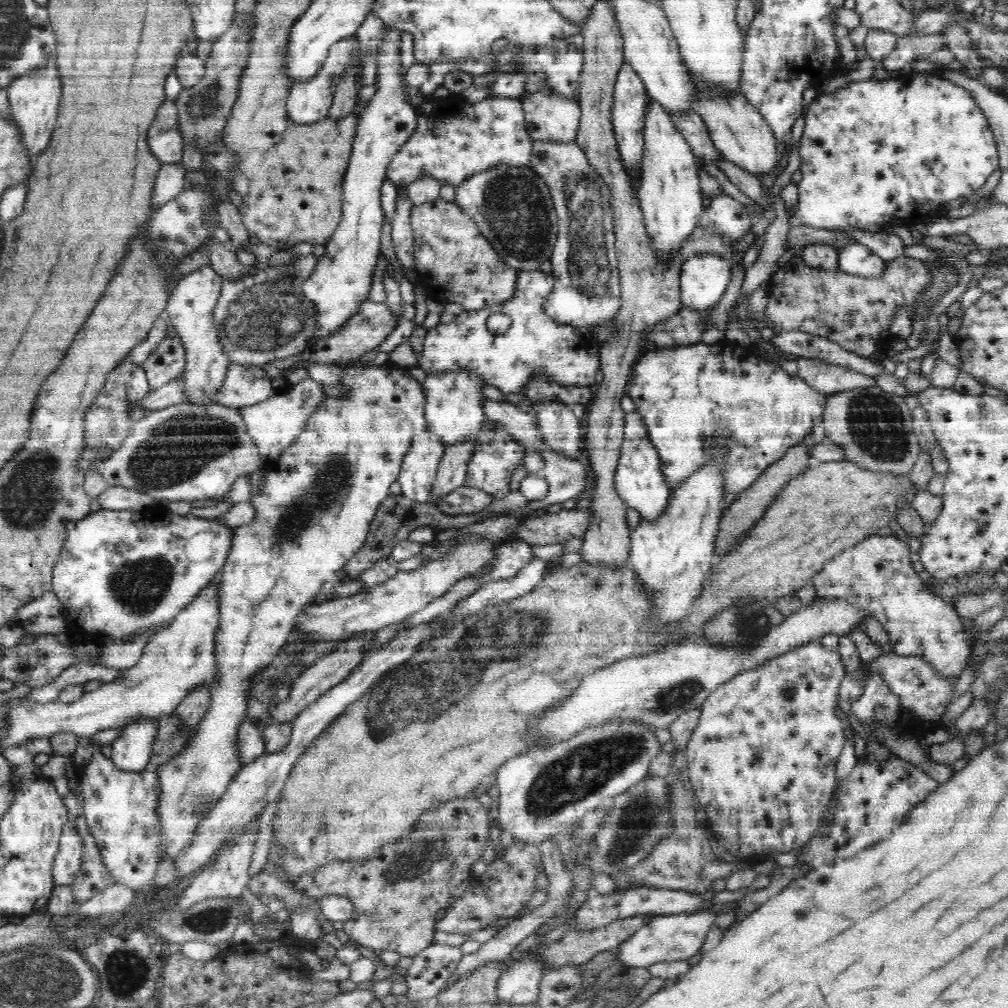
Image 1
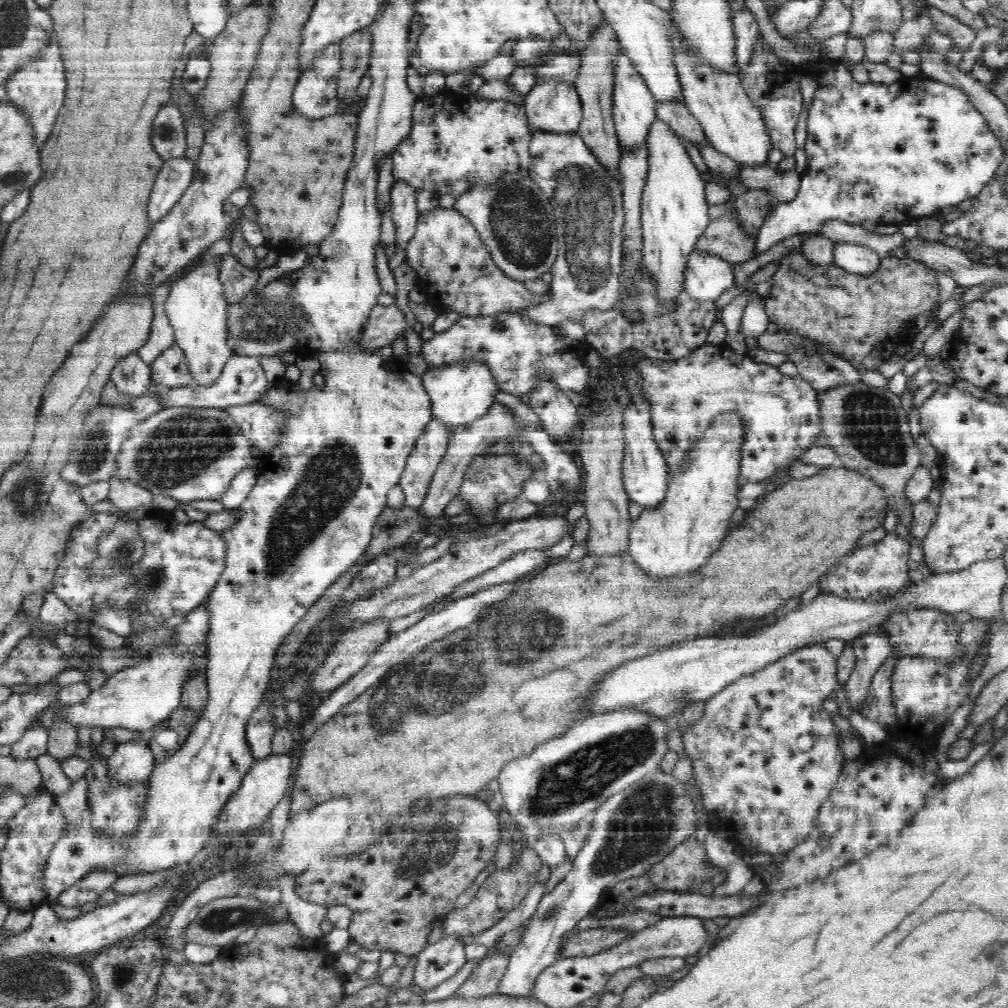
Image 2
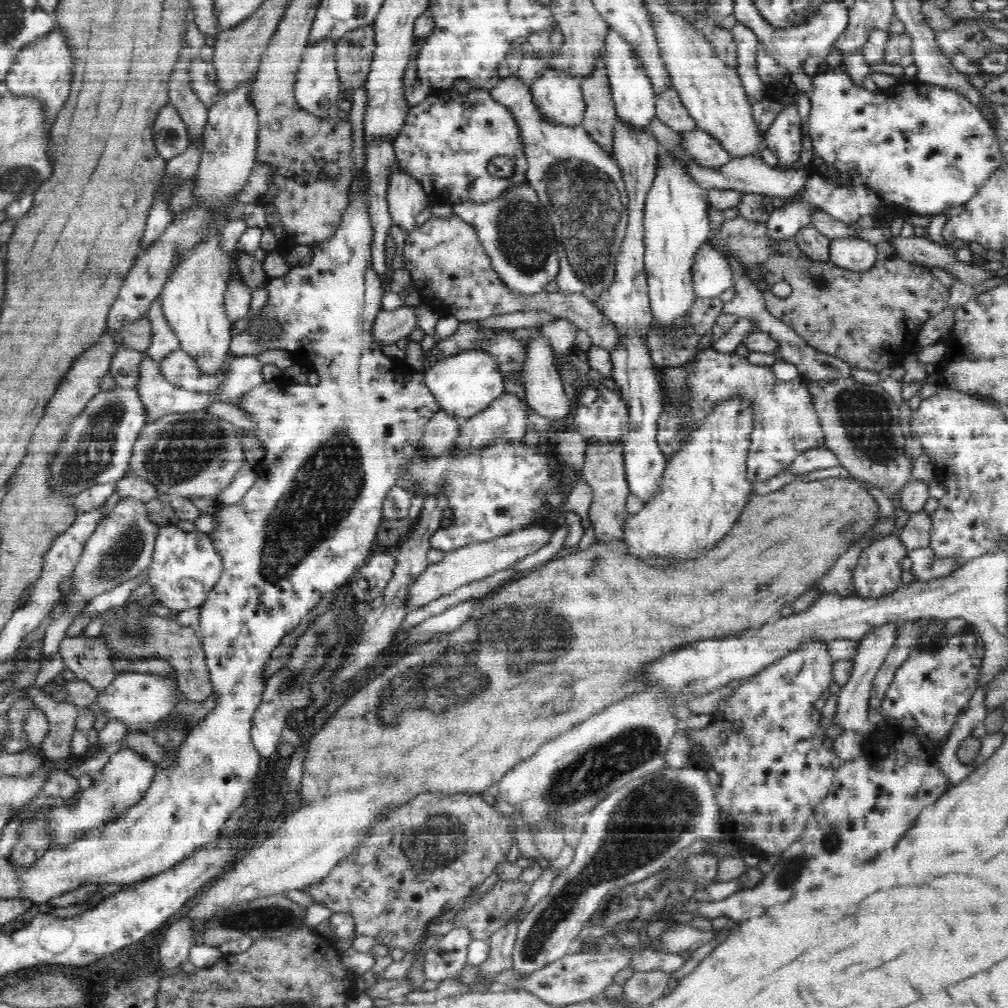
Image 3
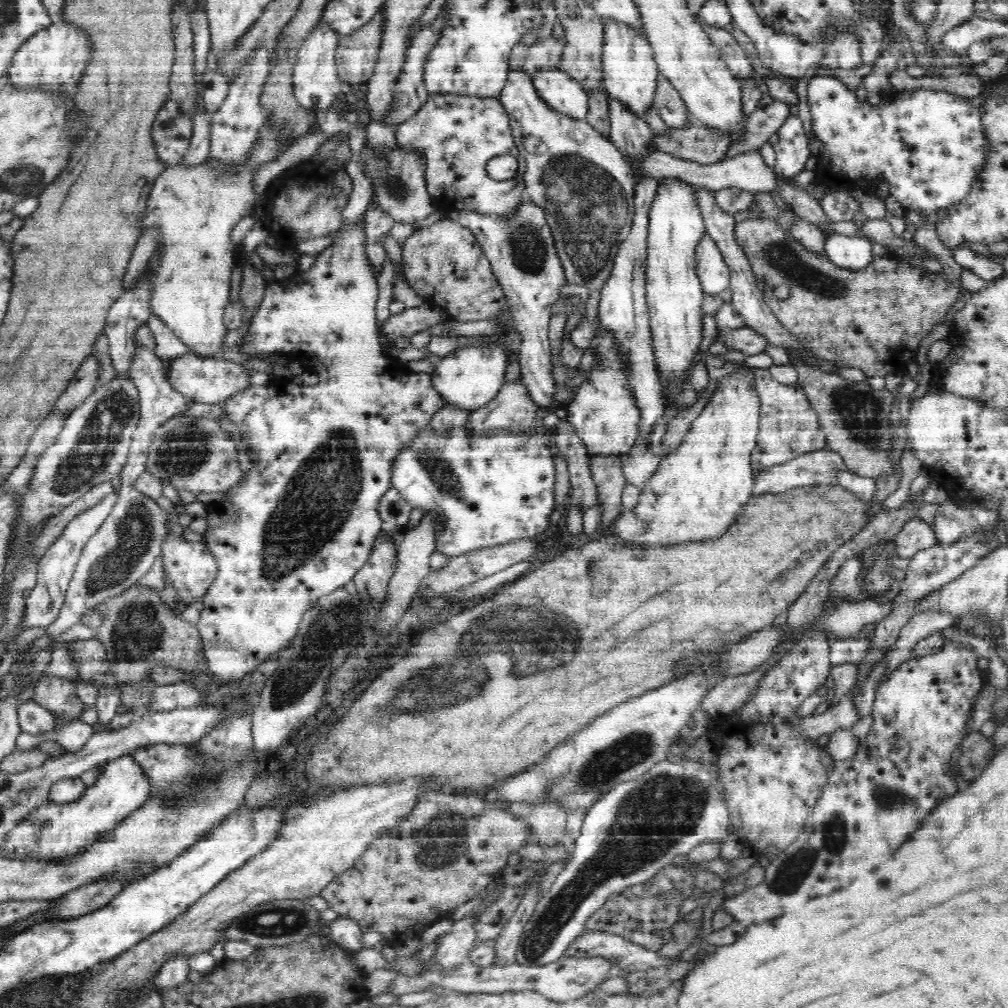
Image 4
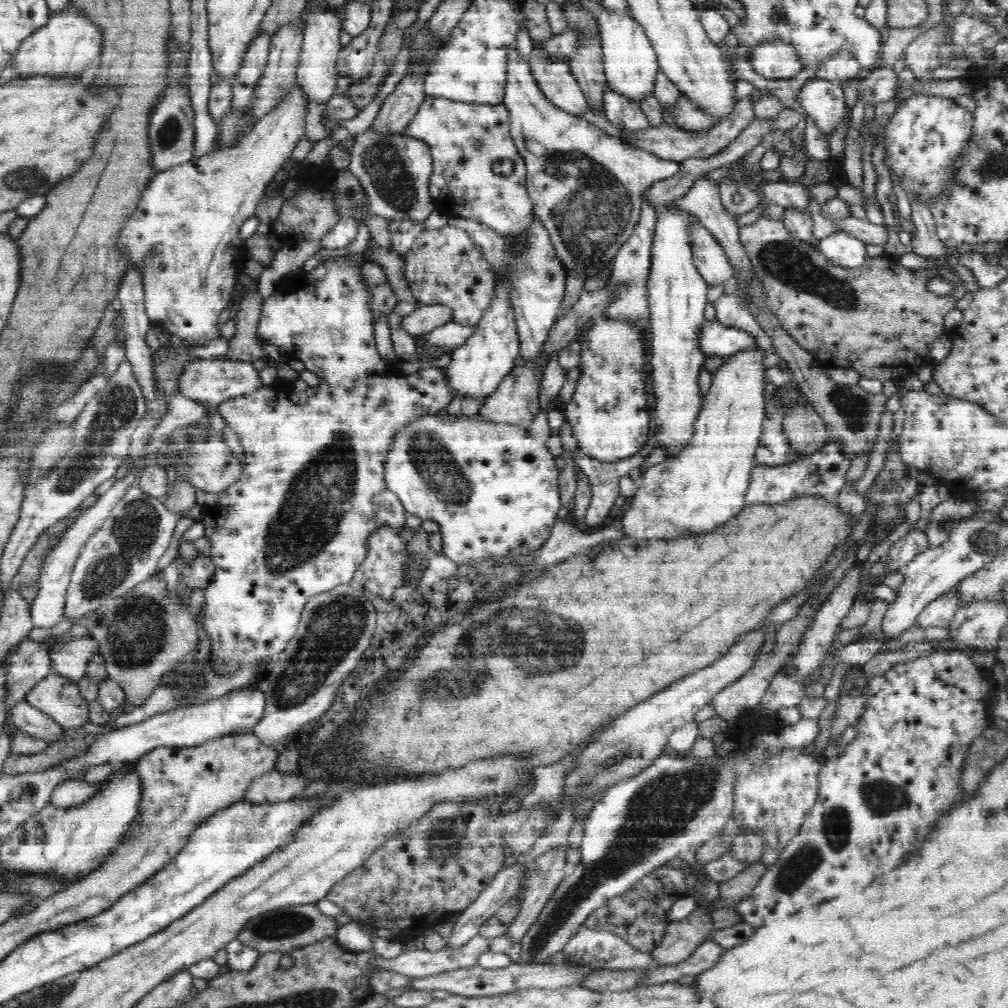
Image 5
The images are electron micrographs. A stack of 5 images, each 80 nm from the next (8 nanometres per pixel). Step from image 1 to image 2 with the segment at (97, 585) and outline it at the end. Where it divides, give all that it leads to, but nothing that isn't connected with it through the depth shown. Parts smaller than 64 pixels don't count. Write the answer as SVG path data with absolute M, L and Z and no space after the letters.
M94 512L92 516L75 525L69 534L66 542L67 547L63 550L63 558L55 570L52 592L77 614L77 620L94 624L98 614L104 610L127 608L130 612L130 619L132 618L131 612L134 610L140 612L139 617L141 619L162 621L170 616L187 613L192 608L206 602L225 567L225 544L221 540L220 531L206 527L202 521L190 521L190 523L184 524L170 517L169 514L164 516L152 515L135 520L145 546L142 558L118 571L115 575L109 577L92 575L90 577L86 573L86 568L98 558L98 545L96 544L102 536L106 536L114 530L118 520L120 520L120 515Z

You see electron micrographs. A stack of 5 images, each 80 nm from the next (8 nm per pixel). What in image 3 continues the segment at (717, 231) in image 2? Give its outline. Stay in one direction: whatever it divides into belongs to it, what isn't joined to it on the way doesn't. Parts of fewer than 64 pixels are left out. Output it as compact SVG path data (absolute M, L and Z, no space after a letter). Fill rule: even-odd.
M741 217L724 222L720 232L708 238L707 242L724 256L734 255L744 267L751 269L751 275L763 276L764 284L767 284L763 295L767 310L774 318L792 328L812 348L848 363L851 368L879 374L886 367L901 366L906 355L918 347L914 342L917 342L922 324L946 308L948 290L936 279L932 269L901 260L897 256L878 254L873 268L852 272L835 266L831 261L812 261L798 247L796 236L786 240L771 240L766 224L749 222ZM776 282L788 282L792 288L790 295L780 298L773 294L771 289Z

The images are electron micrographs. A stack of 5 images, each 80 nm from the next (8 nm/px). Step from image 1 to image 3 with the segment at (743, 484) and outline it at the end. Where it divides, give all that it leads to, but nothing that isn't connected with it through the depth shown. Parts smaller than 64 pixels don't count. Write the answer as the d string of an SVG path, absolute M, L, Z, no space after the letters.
M710 346L698 351L694 361L690 361L686 377L686 397L679 407L668 401L665 384L662 387L665 399L656 438L659 449L667 459L676 456L676 452L686 441L686 436L692 434L700 420L704 420L712 412L717 401L734 394L750 401L754 416L747 457L747 476L752 483L768 481L788 469L799 454L824 446L825 434L812 404L808 383L802 376L780 381L774 375L772 367L751 364L746 357L720 352Z

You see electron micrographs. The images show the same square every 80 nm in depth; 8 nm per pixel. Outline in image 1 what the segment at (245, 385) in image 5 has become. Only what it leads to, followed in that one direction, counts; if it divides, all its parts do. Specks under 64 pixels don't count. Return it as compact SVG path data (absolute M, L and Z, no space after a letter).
M169 325L166 338L141 362L146 373L149 389L154 390L172 379L184 378L186 351L176 330Z

